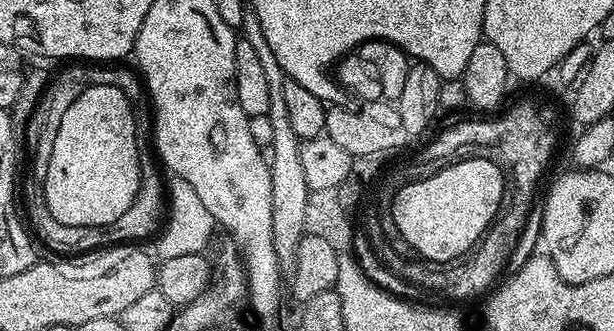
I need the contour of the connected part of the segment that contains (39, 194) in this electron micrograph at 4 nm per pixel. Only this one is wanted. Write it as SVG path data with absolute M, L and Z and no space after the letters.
M41 138L41 142L37 142L37 166L29 166L33 170L33 182L29 182L29 202L23 206L25 214L33 210L33 219L28 221L28 225L31 226L37 222L37 227L32 230L32 233L36 234L38 230L41 230L40 234L45 234L45 238L49 238L49 243L44 246L46 251L55 252L57 254L54 255L57 256L84 256L102 249L102 247L108 248L114 244L140 243L137 234L141 234L145 240L149 240L158 233L163 222L163 211L167 206L167 186L163 178L161 182L163 170L155 161L153 142L145 145L145 154L137 154L139 164L145 162L145 186L139 184L139 192L135 196L131 208L127 208L127 212L123 212L123 216L119 216L119 220L115 220L109 226L102 227L59 224L59 220L55 220L55 216L51 216L45 199L45 186L37 186L37 178L41 178L41 170L47 170L47 164L51 164L52 147L53 142L49 138Z

